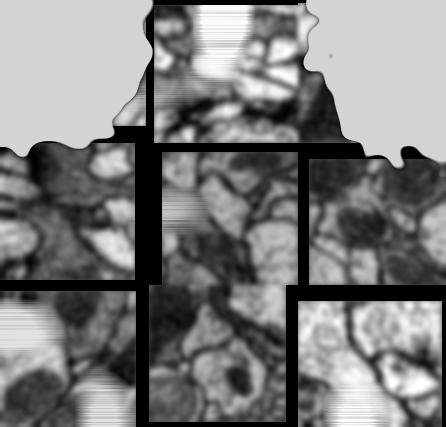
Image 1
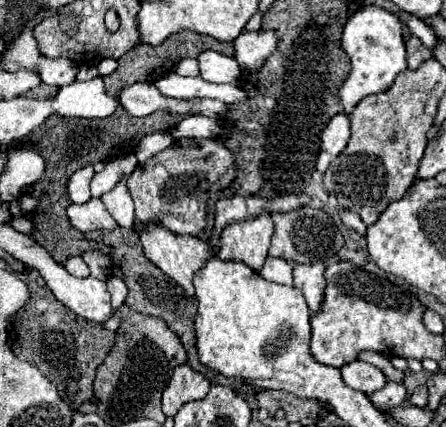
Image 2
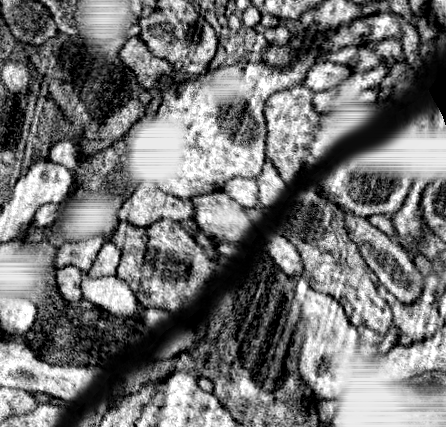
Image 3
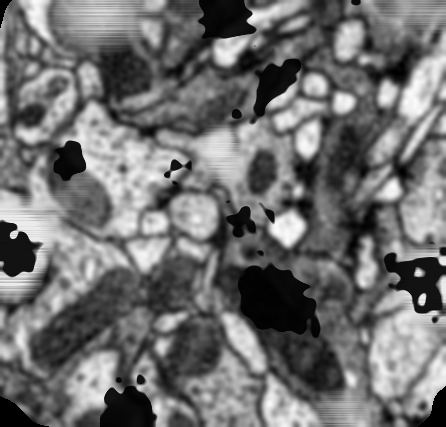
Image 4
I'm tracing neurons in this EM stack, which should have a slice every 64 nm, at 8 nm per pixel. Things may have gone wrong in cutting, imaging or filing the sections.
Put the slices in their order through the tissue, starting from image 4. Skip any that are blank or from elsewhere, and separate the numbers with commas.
4, 3, 2, 1

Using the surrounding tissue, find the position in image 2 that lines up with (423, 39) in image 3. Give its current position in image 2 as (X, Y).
(442, 407)

